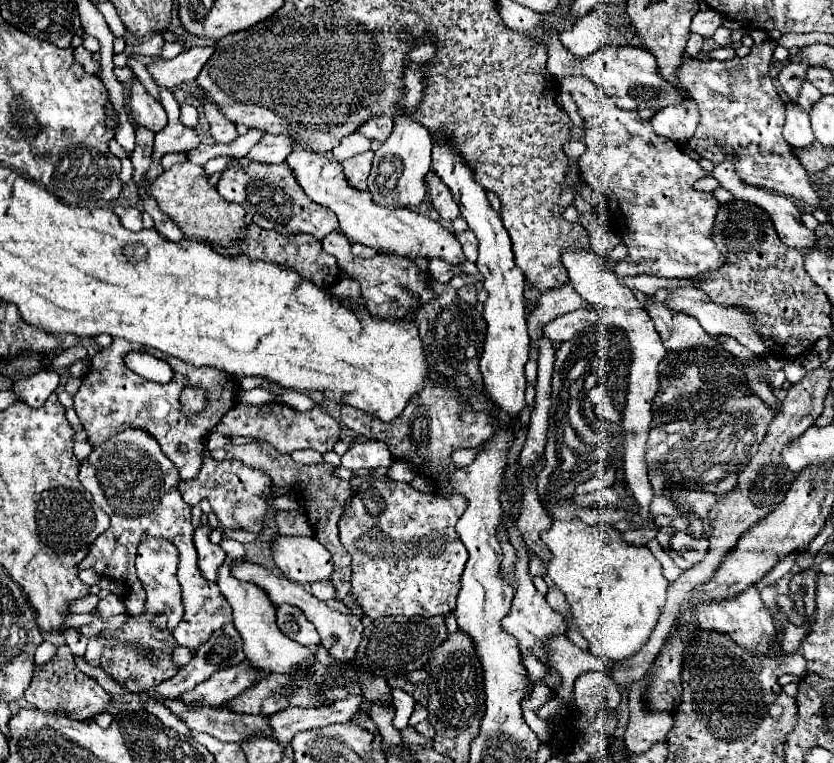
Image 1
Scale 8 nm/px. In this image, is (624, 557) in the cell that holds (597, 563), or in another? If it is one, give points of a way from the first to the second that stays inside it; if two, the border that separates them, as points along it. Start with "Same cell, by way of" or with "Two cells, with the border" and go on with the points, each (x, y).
Same cell, by way of (611, 560)

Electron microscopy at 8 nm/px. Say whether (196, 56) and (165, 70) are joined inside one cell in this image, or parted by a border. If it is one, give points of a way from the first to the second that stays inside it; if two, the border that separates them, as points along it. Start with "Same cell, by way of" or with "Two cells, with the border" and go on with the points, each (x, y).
Same cell, by way of (180, 60)

